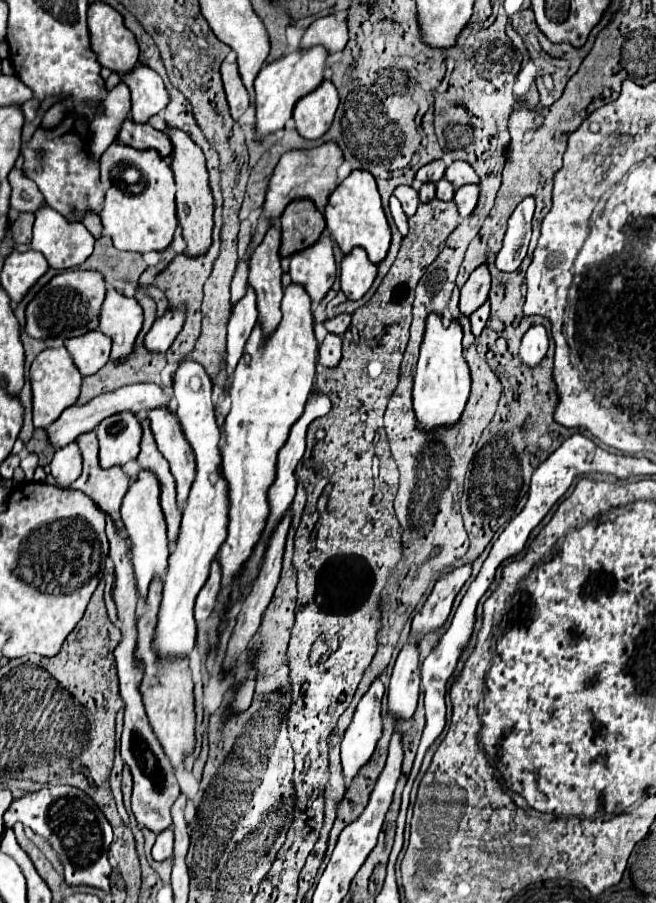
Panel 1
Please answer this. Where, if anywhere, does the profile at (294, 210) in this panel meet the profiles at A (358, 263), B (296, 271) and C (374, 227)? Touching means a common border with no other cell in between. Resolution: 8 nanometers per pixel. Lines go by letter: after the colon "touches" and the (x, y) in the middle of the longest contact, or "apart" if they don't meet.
A: apart
B: touches (305, 248)
C: touches (324, 220)

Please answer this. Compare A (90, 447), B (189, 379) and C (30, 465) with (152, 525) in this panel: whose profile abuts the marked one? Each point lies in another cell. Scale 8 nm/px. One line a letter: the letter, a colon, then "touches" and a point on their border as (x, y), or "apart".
A: touches (122, 521)
B: touches (167, 564)
C: apart

